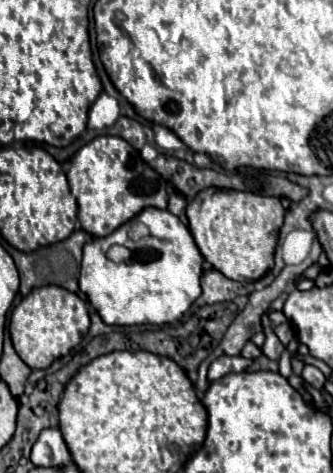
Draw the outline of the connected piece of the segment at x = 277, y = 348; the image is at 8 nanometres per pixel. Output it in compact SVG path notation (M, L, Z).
M270 331L270 333L266 335L266 343L264 343L264 347L262 347L262 353L264 353L268 359L278 361L280 355L282 355L282 351L284 351L284 345L282 345L280 339L274 335L274 331Z

